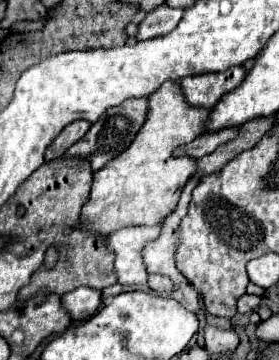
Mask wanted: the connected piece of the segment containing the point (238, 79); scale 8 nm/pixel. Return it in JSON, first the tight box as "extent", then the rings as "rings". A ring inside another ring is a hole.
{"extent":[180,67,248,109],"rings":[[[230,67],[220,73],[202,73],[184,77],[180,79],[180,85],[190,105],[212,109],[222,99],[222,95],[234,91],[244,81],[246,75],[248,71],[244,67]]]}

